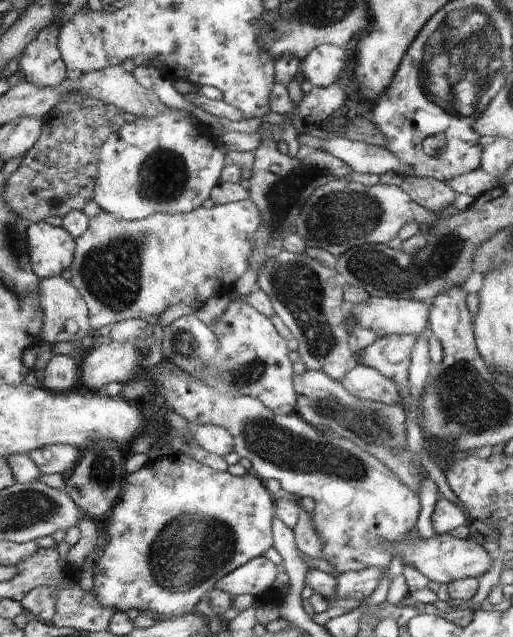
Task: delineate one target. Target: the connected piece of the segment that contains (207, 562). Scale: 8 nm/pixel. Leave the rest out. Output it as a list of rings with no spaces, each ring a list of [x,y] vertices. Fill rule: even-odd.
[[[173,452],[171,455],[160,457],[156,461],[150,460],[138,471],[126,474],[121,496],[112,507],[112,516],[109,518],[107,533],[110,541],[106,544],[102,556],[95,561],[93,568],[94,584],[91,591],[96,594],[99,603],[116,611],[124,611],[136,608],[139,611],[149,611],[156,617],[172,618],[197,613],[196,604],[200,602],[207,592],[214,588],[215,584],[229,572],[246,564],[249,560],[264,555],[266,550],[273,546],[271,524],[275,515],[275,497],[266,489],[266,484],[251,470],[247,470],[242,476],[232,475],[228,471],[214,471],[209,466],[200,464],[192,456],[184,453]]]

